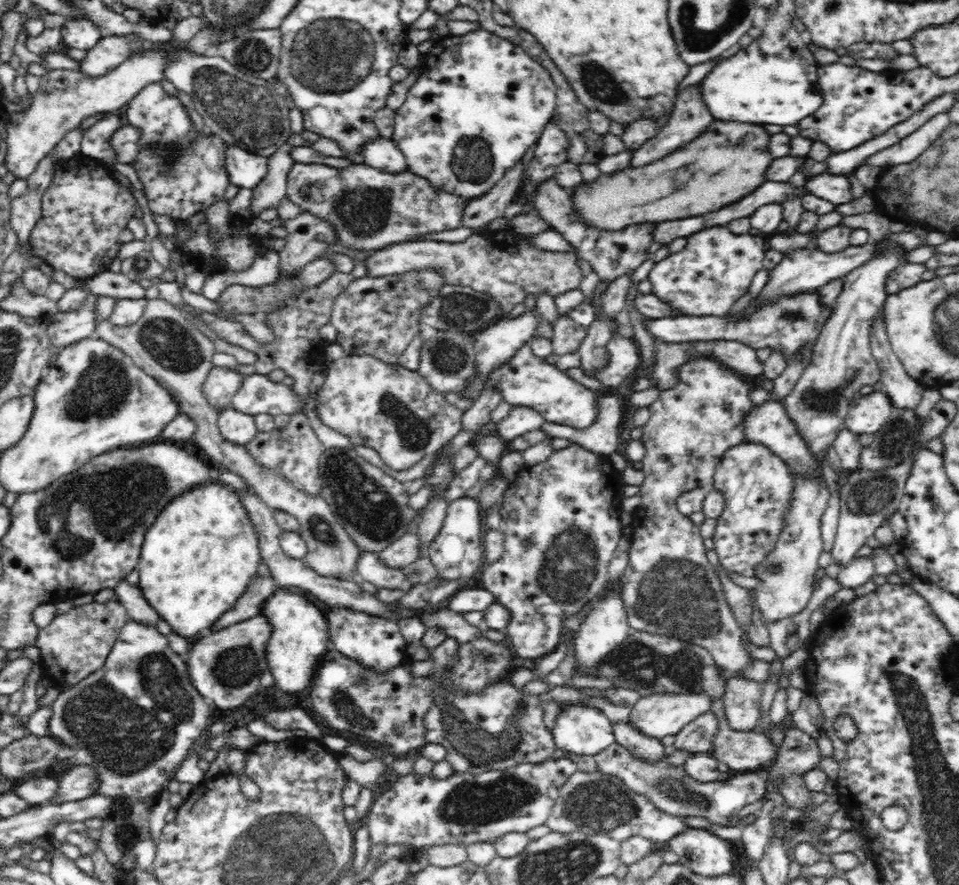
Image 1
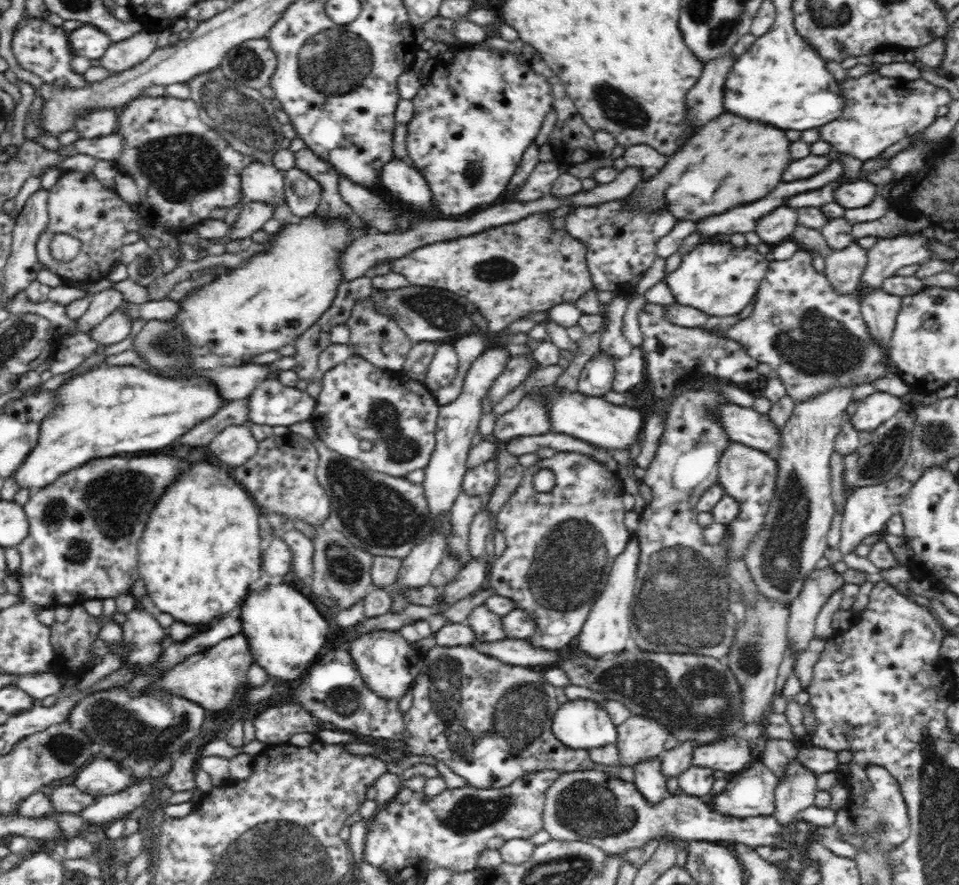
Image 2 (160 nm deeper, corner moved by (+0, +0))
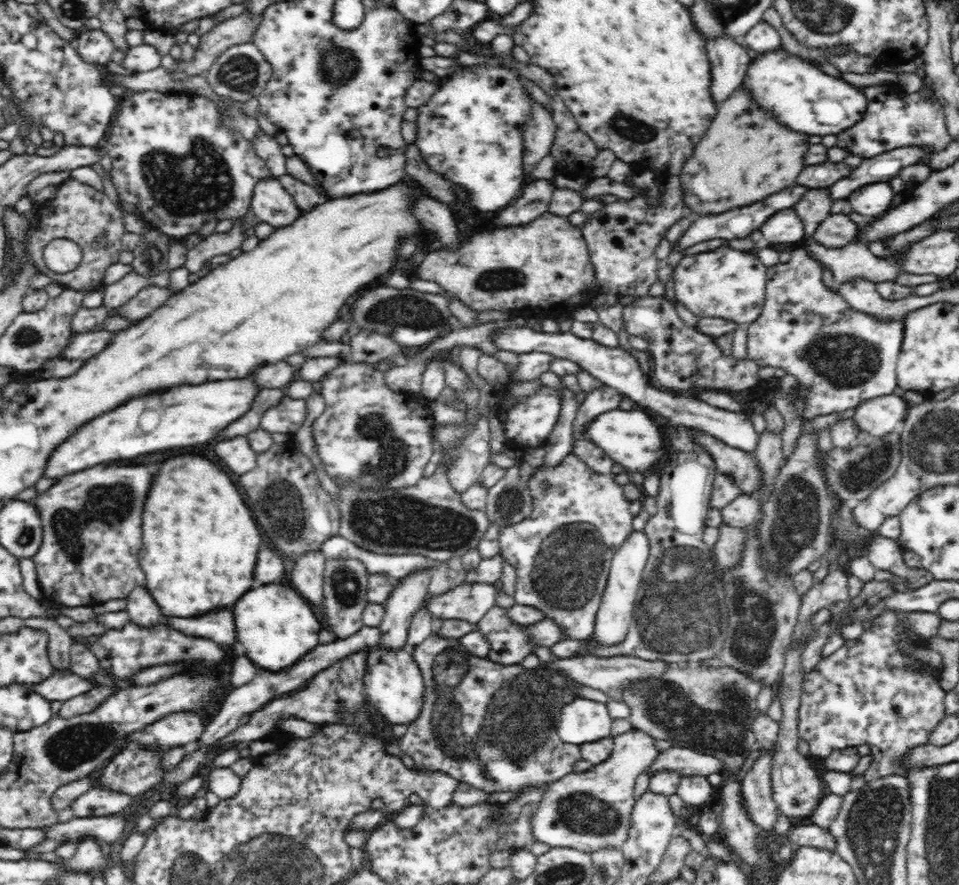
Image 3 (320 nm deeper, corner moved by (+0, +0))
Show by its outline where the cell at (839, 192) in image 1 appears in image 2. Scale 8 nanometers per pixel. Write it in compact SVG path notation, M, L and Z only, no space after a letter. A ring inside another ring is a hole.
M866 179L850 180L840 183L840 188L835 188L831 196L836 203L846 208L862 208L870 204L878 193L878 186Z

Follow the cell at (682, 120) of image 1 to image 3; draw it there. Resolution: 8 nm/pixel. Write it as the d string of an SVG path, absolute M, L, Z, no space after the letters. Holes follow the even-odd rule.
M722 37L705 45L712 70L710 93L714 102L722 102L740 86L752 58L741 40Z

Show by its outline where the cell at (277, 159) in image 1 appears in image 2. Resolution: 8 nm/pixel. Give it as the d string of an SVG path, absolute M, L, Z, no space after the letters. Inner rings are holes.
M246 202L240 209L237 220L232 225L230 240L240 240L252 236L254 232L262 229L262 226L274 216L276 204L265 202Z

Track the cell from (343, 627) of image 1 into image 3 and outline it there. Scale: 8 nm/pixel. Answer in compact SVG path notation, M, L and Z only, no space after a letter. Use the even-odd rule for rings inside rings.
M372 647L363 664L363 686L366 698L377 707L388 727L412 724L422 712L425 677L409 647Z

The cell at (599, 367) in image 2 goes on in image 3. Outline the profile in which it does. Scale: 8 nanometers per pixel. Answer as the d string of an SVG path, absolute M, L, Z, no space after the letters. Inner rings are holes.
M603 384L603 389L596 389L591 393L586 392L586 394L572 423L573 440L585 438L583 426L596 415L602 414L603 411L618 407L622 398L622 395L617 390L607 386L607 384Z

